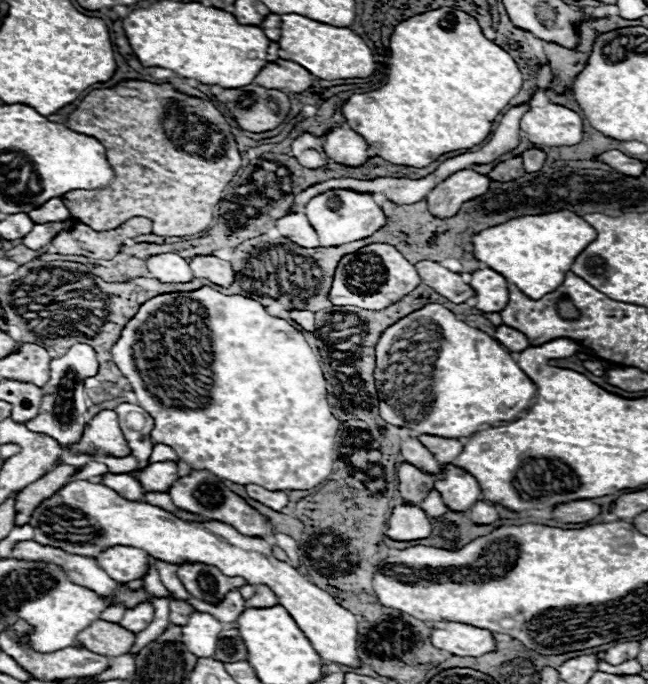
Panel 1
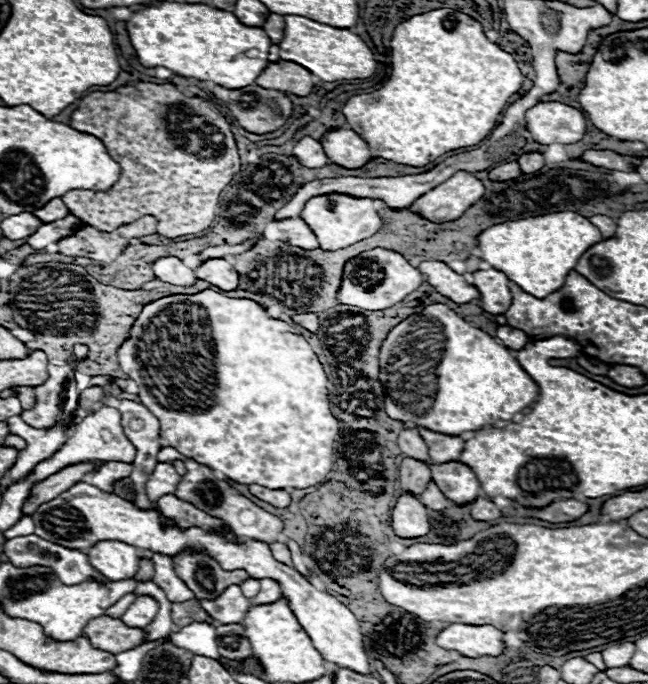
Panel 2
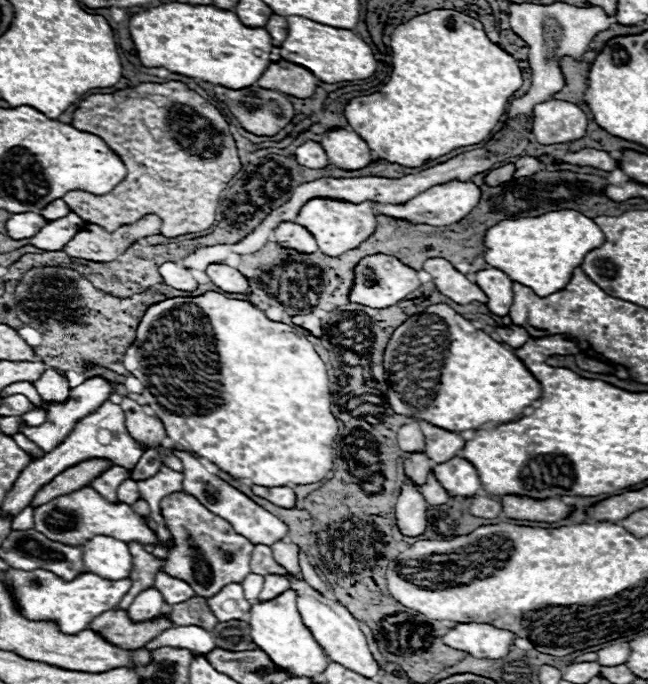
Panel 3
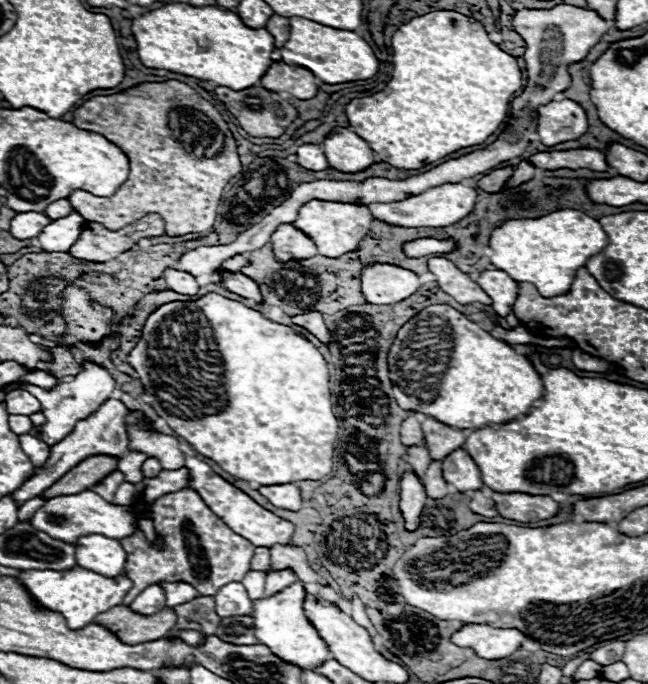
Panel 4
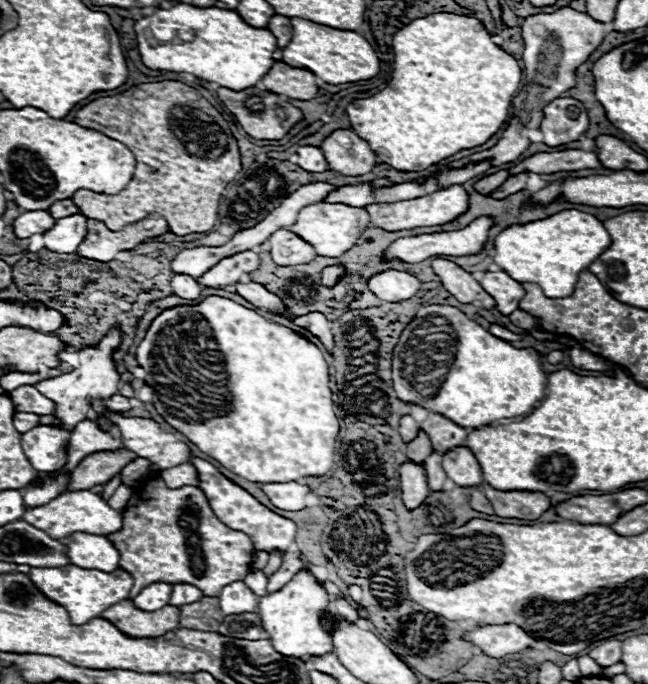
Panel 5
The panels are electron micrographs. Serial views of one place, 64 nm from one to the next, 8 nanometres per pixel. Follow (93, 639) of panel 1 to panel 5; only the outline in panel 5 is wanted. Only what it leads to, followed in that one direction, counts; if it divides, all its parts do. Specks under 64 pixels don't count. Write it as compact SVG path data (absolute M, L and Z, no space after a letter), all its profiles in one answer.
M122 600L122 604L114 604L114 608L102 612L100 618L112 622L130 638L156 638L178 626L180 610L176 606L166 606L158 612L140 612L130 600Z

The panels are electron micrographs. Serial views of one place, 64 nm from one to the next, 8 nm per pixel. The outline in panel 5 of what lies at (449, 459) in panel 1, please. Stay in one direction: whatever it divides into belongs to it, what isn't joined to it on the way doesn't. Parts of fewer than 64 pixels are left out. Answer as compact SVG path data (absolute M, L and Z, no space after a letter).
M430 414L424 422L422 422L422 430L428 434L432 450L444 454L446 450L454 448L454 446L464 446L468 430L462 426L456 426L454 422L438 416L438 414Z

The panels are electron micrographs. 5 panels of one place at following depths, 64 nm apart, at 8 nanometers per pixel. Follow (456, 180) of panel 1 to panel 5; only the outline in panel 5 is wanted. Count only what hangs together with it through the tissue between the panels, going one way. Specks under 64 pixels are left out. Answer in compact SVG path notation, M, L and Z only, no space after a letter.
M452 184L444 190L436 190L432 194L414 198L414 200L400 200L400 202L380 202L380 204L368 204L366 210L370 212L370 222L378 224L378 228L386 230L410 230L418 226L442 226L446 222L452 222L454 218L462 216L470 206L470 196L460 184Z

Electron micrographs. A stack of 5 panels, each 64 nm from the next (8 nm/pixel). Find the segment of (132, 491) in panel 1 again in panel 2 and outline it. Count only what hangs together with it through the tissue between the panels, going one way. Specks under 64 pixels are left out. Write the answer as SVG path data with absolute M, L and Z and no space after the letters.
M122 478L122 480L114 482L114 494L124 496L126 500L134 502L136 500L136 494L132 494L132 492L134 492L134 482L130 478Z

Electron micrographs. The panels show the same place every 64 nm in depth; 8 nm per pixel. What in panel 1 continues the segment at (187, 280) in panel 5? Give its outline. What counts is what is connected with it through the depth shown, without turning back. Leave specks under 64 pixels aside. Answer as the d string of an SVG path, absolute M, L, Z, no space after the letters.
M174 252L148 256L146 266L148 266L150 278L164 282L164 284L168 284L168 282L190 282L192 280L192 270L190 270L188 262Z

